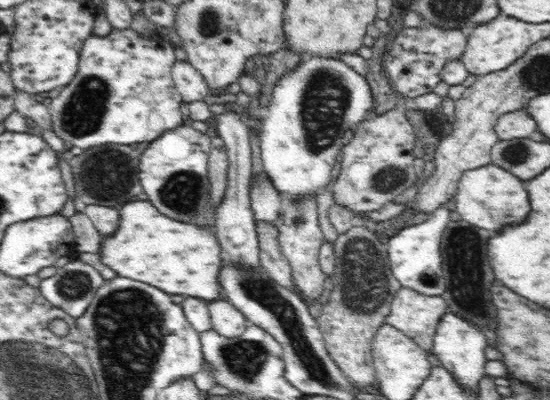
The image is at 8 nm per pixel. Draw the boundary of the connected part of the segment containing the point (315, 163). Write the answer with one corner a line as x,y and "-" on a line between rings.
312,56
285,74
273,87
272,99
263,109
260,120
260,147
263,172
267,174
275,189
284,196
286,202
298,202
304,196
315,196
332,180
332,168
341,150
350,140
352,131
374,106
370,86
366,77
356,74
350,66
339,58
320,58

